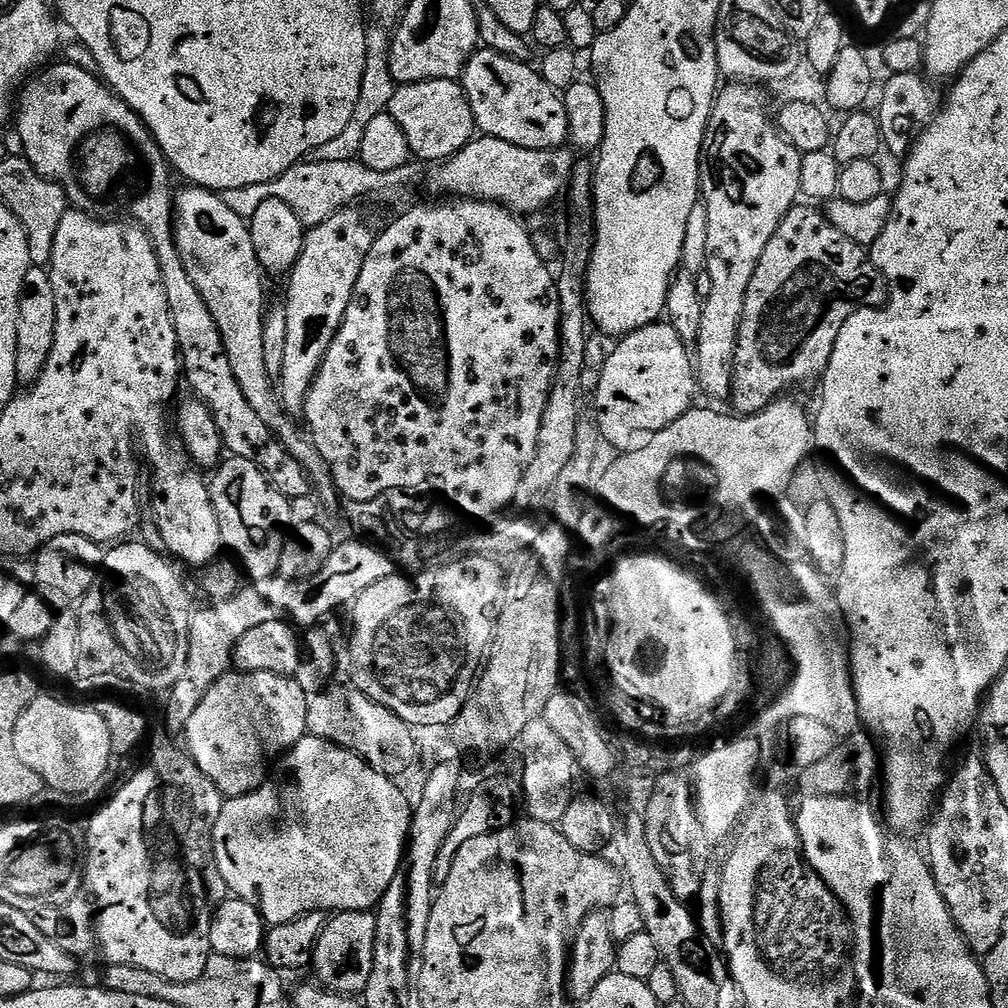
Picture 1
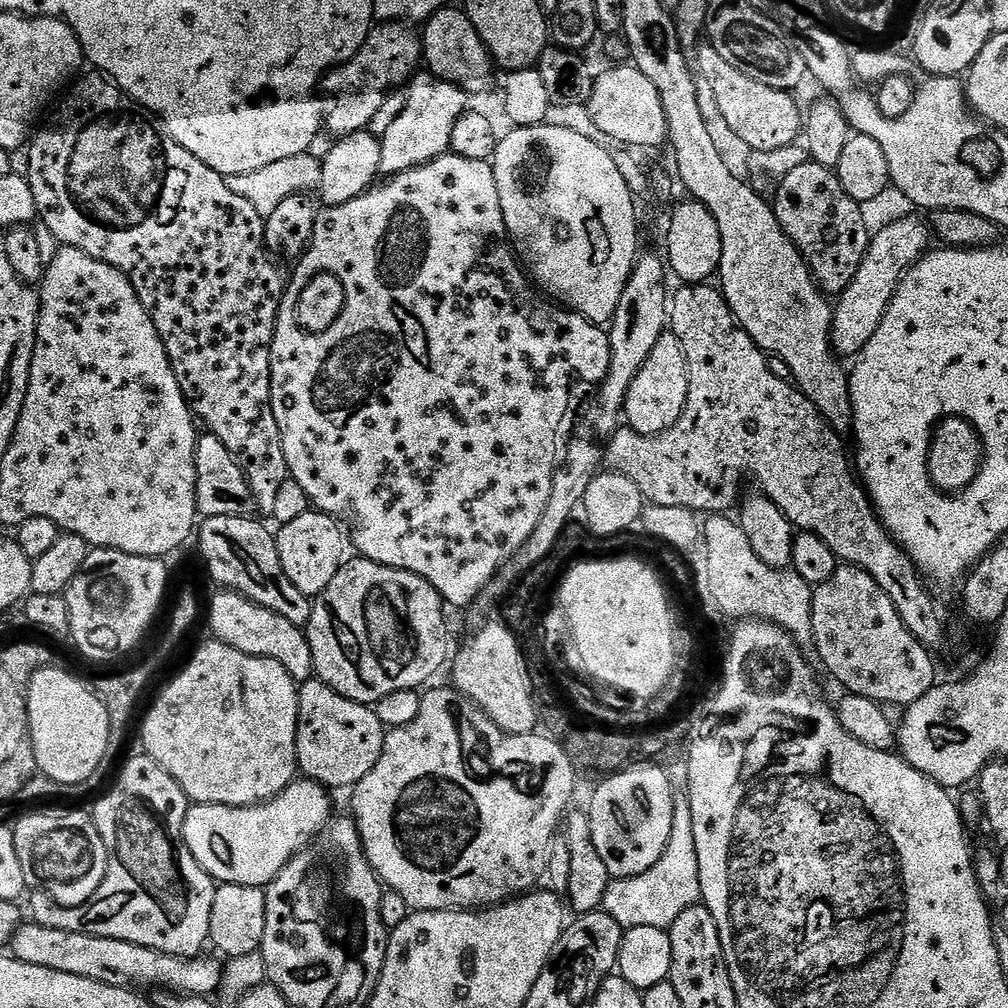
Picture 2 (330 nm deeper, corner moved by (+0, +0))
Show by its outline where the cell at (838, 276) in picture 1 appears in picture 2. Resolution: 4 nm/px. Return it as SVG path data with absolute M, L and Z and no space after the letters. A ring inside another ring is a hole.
M809 163L795 167L780 178L775 186L774 211L782 230L796 243L797 250L812 269L812 276L820 285L820 291L841 294L846 286L850 286L854 274L858 274L858 266L868 249L870 227L864 221L865 209L854 198L850 198L846 190L842 190L842 182L836 177L835 171L821 164Z

